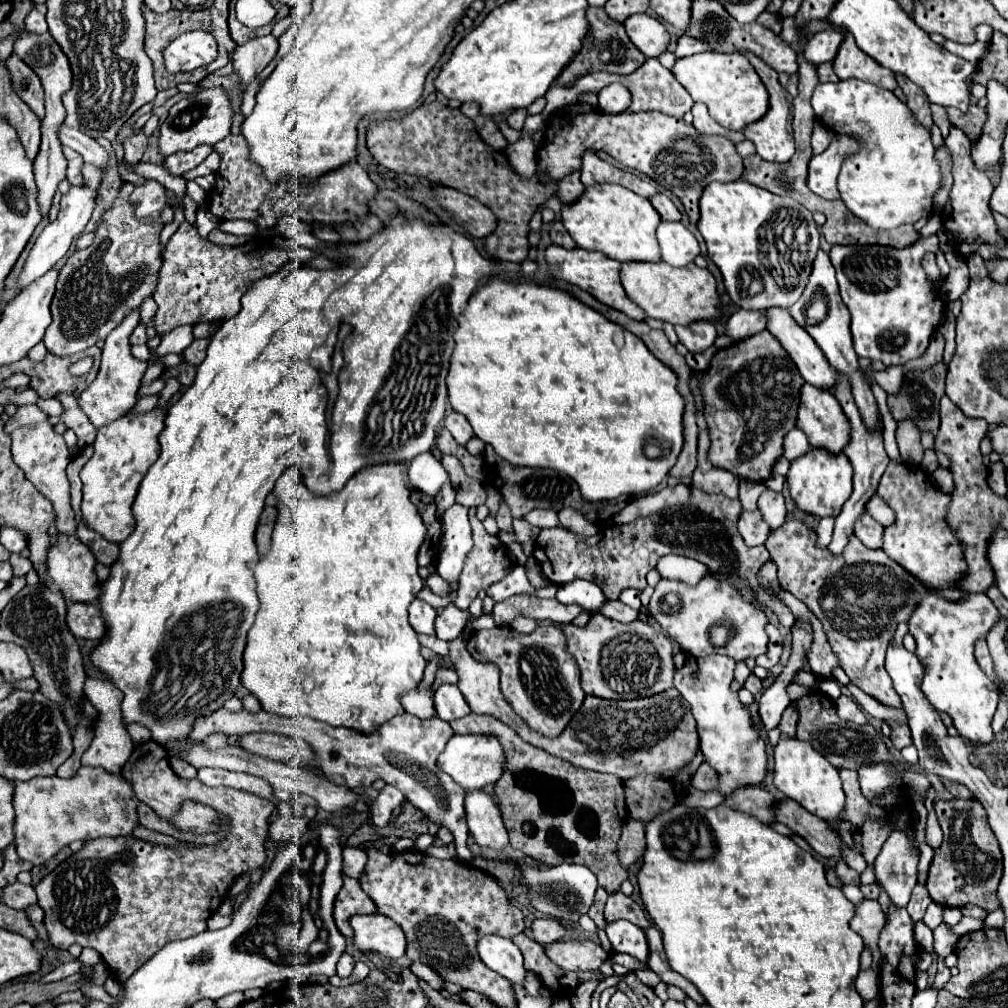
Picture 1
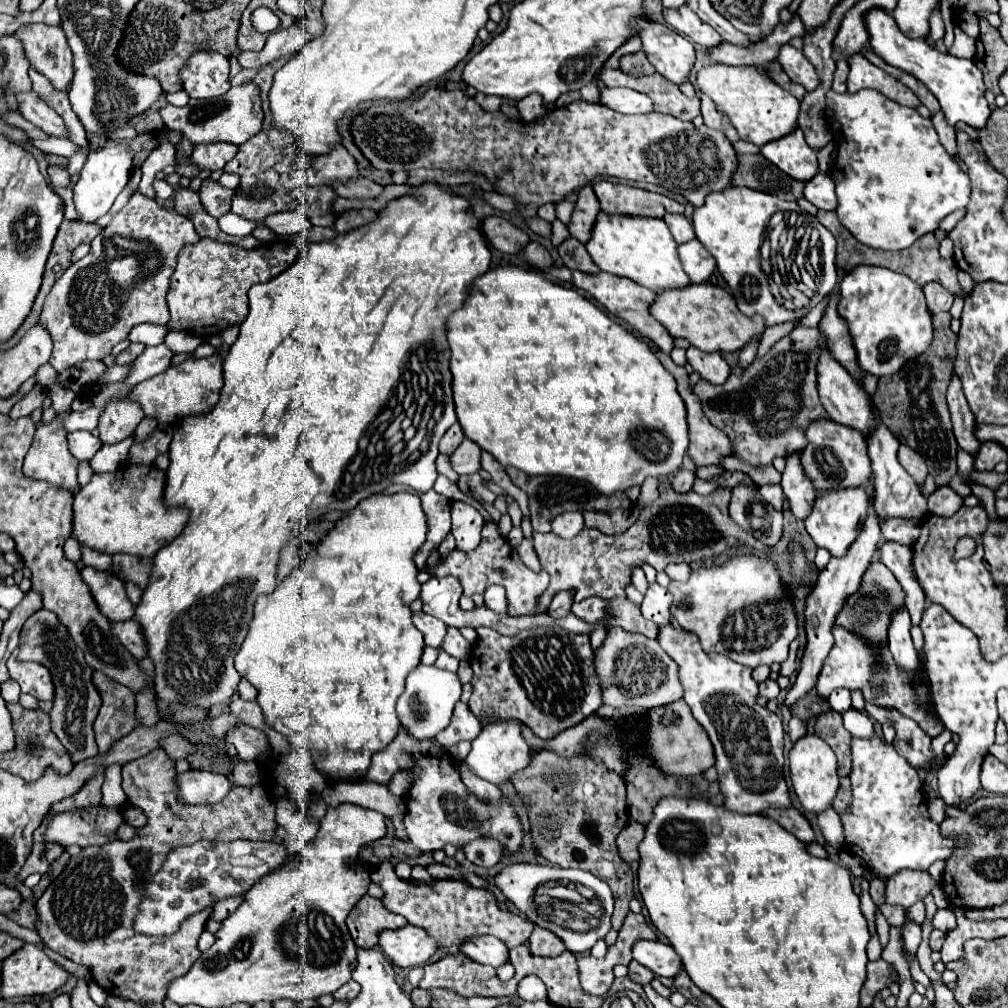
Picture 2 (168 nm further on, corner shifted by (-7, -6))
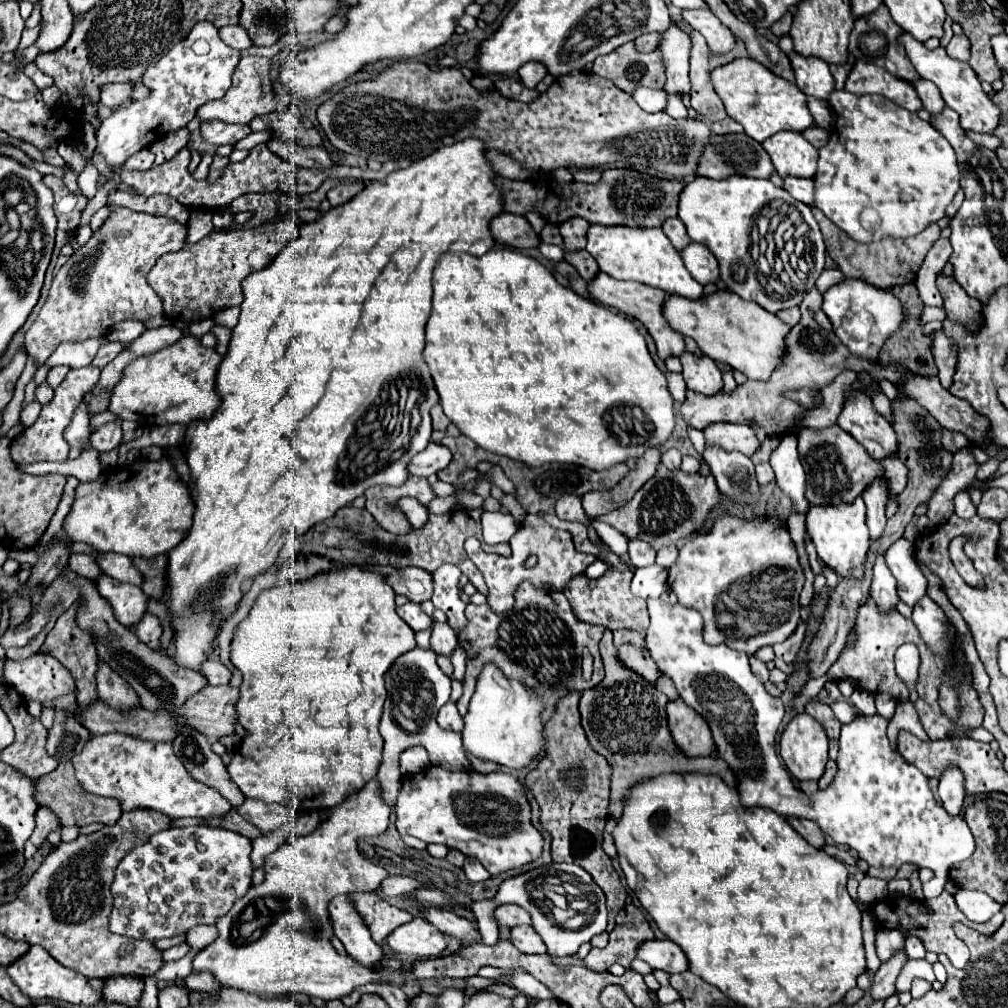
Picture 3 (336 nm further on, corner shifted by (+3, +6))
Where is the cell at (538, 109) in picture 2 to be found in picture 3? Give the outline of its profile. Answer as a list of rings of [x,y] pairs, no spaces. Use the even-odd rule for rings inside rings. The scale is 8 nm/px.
[[[530,61],[530,63],[522,65],[522,69],[518,71],[518,77],[520,77],[520,81],[522,81],[524,87],[534,89],[534,87],[544,79],[546,73],[548,73],[548,71],[546,71],[546,67],[544,67],[542,63],[534,63],[534,61]]]

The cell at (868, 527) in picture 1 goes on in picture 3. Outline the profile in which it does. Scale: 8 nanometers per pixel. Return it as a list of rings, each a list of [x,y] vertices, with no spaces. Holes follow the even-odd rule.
[[[904,537],[896,543],[892,543],[884,553],[884,561],[898,581],[900,599],[906,605],[914,607],[918,603],[918,599],[922,599],[926,595],[928,583],[926,583],[926,577],[914,559],[912,543]]]

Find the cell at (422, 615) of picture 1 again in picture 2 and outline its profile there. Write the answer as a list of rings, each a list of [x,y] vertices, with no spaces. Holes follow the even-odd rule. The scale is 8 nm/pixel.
[[[416,613],[414,617],[414,625],[416,629],[424,635],[424,643],[430,645],[430,647],[440,647],[442,645],[442,639],[444,639],[444,633],[446,633],[446,625],[432,617],[432,615],[426,615],[426,613]]]

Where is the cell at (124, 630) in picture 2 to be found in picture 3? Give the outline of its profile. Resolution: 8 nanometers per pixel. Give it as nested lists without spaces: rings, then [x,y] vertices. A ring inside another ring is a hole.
[[[144,613],[142,621],[138,621],[138,625],[132,625],[130,631],[134,631],[134,635],[150,645],[150,649],[158,649],[160,645],[160,635],[162,635],[162,625],[160,625],[160,619],[152,613]]]

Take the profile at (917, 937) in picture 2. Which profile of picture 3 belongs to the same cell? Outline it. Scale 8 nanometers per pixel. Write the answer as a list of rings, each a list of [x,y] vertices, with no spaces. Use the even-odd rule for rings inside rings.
[[[900,949],[896,951],[888,961],[884,961],[878,971],[874,973],[874,979],[872,979],[872,989],[870,989],[870,995],[874,999],[886,999],[890,997],[892,993],[896,993],[894,989],[894,981],[900,973],[900,969],[904,967],[904,963],[908,961],[908,955],[906,955],[906,949]]]

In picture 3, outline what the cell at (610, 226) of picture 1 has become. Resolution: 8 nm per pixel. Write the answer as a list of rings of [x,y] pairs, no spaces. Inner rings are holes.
[[[590,225],[588,229],[588,245],[586,251],[598,261],[600,271],[616,277],[630,279],[638,283],[646,283],[658,287],[666,293],[684,295],[690,299],[702,297],[702,285],[692,279],[692,275],[684,269],[680,253],[666,241],[662,227],[654,229],[634,229],[628,225]]]

